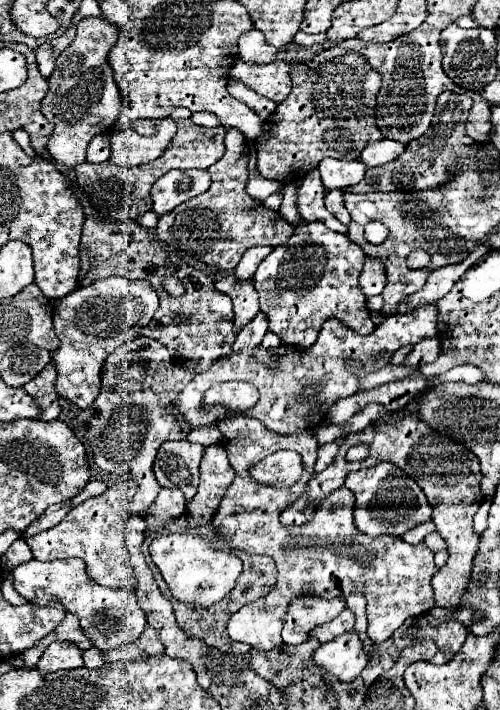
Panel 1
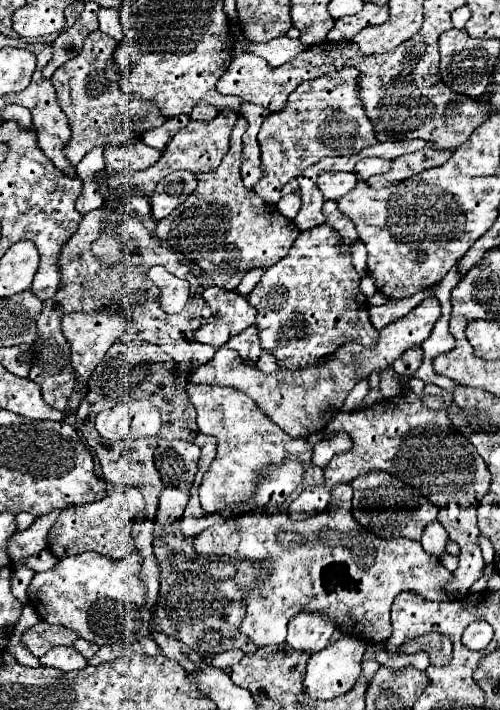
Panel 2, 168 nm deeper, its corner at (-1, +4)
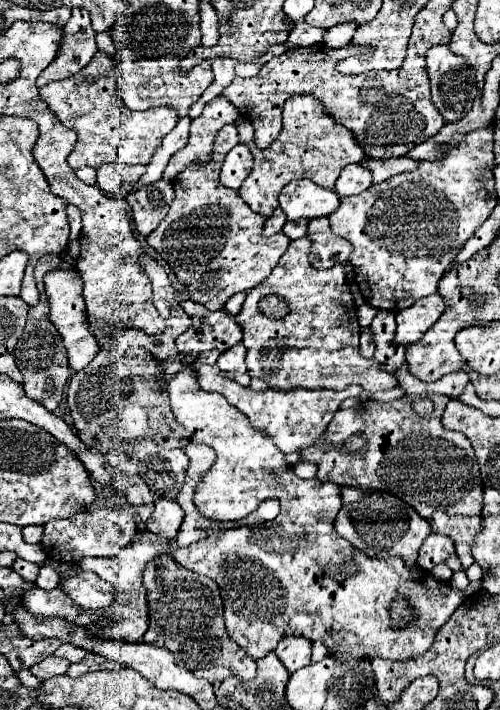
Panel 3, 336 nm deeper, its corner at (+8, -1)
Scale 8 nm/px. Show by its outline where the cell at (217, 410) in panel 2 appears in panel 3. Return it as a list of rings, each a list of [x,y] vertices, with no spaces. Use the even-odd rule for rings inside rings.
[[[185,365],[173,381],[169,381],[167,391],[177,423],[195,435],[199,443],[213,447],[217,453],[217,463],[195,491],[195,505],[205,517],[217,521],[237,521],[255,511],[265,499],[279,499],[281,503],[281,511],[273,521],[255,527],[225,529],[173,553],[173,559],[179,561],[179,565],[205,575],[219,585],[229,637],[253,659],[261,659],[275,651],[277,643],[289,635],[321,641],[339,661],[375,657],[409,661],[425,655],[439,629],[463,603],[463,591],[437,581],[429,571],[407,569],[399,557],[371,559],[357,551],[349,541],[343,541],[331,525],[341,509],[341,487],[335,483],[321,483],[319,479],[299,479],[293,473],[293,467],[283,461],[283,453],[279,453],[275,443],[265,433],[259,433],[237,407],[233,407],[223,395],[209,393],[199,387],[191,367]],[[395,599],[405,599],[415,611],[415,619],[403,627],[395,627],[391,613],[387,613],[387,607]]]

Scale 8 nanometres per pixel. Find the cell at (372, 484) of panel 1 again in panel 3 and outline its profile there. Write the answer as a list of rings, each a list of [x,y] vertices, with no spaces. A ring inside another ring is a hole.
[[[341,487],[341,499],[343,507],[335,519],[335,531],[339,537],[351,541],[351,545],[367,557],[401,557],[409,569],[417,567],[417,553],[421,541],[431,533],[431,525],[427,525],[415,509],[391,493],[361,491],[355,487]]]

